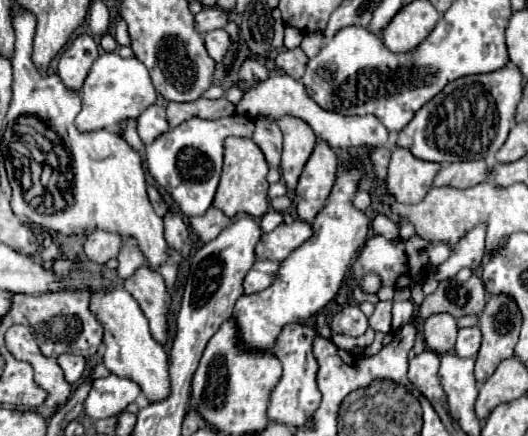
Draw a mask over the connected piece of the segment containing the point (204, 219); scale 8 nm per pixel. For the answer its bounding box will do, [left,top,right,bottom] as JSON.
[189,207,247,241]

